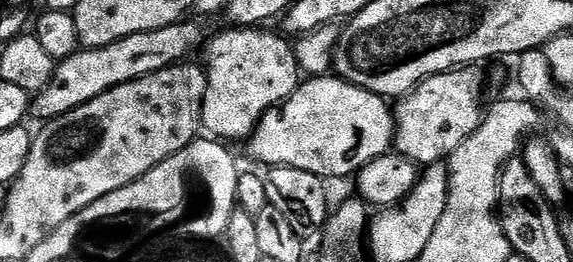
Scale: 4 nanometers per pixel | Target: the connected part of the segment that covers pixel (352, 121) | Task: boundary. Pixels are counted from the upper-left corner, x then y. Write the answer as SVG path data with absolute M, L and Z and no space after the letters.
M333 74L307 79L299 83L297 90L287 100L262 115L262 120L248 137L250 156L265 166L308 170L308 174L323 178L353 177L364 166L368 166L368 162L391 151L394 143L394 113L391 105L386 104L389 103L383 97L349 84L346 80L339 80Z

